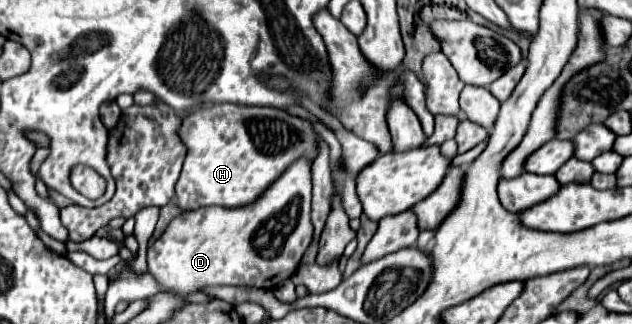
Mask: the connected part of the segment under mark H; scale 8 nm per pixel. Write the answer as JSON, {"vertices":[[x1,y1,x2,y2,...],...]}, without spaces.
{"vertices":[[234,104,222,106,206,106,184,118,180,126,180,138,188,148,180,180,176,184,176,204,182,210,198,208,198,206,224,206,224,208,240,208,252,204,284,170,296,162,298,158,316,160,320,150,320,134,314,130,312,122,300,116,294,116,286,110,278,108,244,108]]}

